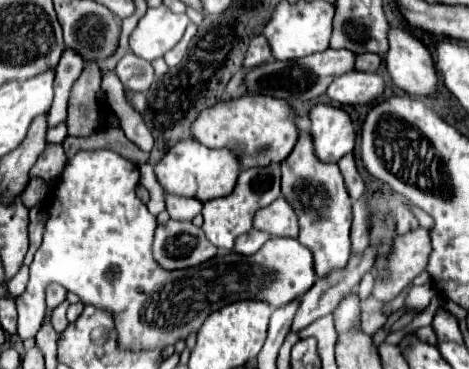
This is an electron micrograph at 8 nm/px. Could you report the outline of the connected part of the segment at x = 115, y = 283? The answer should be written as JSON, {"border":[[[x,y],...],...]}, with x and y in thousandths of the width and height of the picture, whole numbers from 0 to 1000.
{"border":[[[239,407],[166,412],[141,444],[119,509],[115,558],[102,575],[90,667],[81,672],[72,710],[64,715],[64,764],[51,797],[34,808],[38,911],[47,921],[72,916],[90,883],[90,856],[98,846],[94,780],[107,764],[124,764],[136,780],[149,780],[149,791],[158,791],[179,824],[196,824],[205,835],[235,846],[247,878],[252,943],[281,954],[358,943],[371,938],[380,921],[397,921],[401,905],[422,900],[431,873],[452,851],[452,829],[461,846],[495,818],[550,808],[593,835],[665,780],[674,759],[665,688],[652,667],[644,667],[627,645],[576,645],[546,688],[533,694],[503,683],[469,683],[465,694],[414,726],[388,726],[367,737],[341,726],[324,699],[333,585],[324,585],[311,553],[303,553],[299,537],[290,531],[294,488],[299,488],[294,455]]]}

